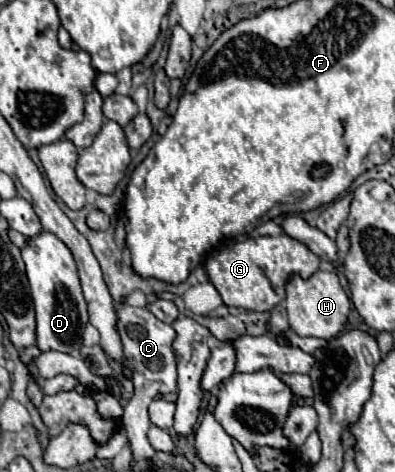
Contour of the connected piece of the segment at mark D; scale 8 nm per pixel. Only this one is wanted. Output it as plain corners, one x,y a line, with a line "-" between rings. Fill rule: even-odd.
46,230
34,238
28,238
28,244
20,252
26,264
30,296
36,308
36,346
42,352
58,350
66,354
78,354
82,346
82,330
88,324
88,312
72,252
68,252
62,240

